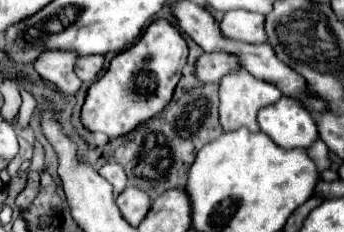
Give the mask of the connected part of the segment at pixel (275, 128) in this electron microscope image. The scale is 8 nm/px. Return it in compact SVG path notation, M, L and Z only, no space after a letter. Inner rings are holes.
M283 96L277 104L261 108L259 126L281 148L305 148L319 136L317 124L301 100L289 96Z

